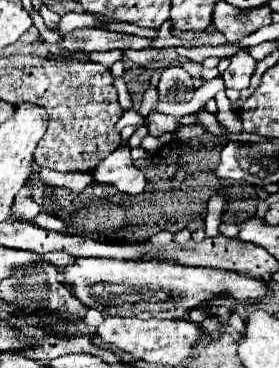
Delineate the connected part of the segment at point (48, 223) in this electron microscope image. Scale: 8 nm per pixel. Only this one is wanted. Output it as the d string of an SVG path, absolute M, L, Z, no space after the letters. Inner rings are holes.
M38 214L38 218L36 218L34 224L42 226L46 230L52 230L52 232L68 232L68 226L64 224L64 220L54 218L54 216L48 216L48 214Z

